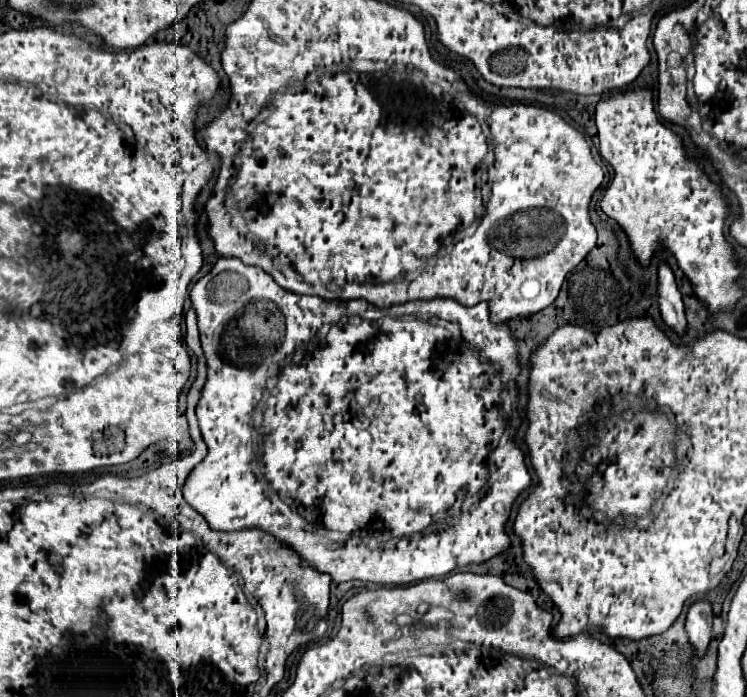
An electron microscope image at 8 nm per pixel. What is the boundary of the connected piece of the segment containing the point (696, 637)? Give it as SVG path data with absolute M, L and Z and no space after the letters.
M698 600L690 606L686 614L686 632L690 636L692 646L696 648L696 654L702 656L706 652L706 646L710 642L712 634L712 604L708 600Z

